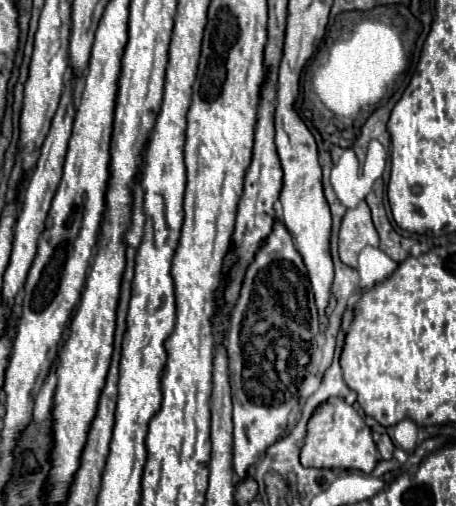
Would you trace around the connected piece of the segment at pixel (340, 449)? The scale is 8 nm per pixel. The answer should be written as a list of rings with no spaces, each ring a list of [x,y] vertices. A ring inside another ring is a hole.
[[[329,398],[307,422],[307,436],[301,448],[301,464],[307,468],[345,468],[371,474],[377,464],[377,448],[363,418],[341,398]]]

